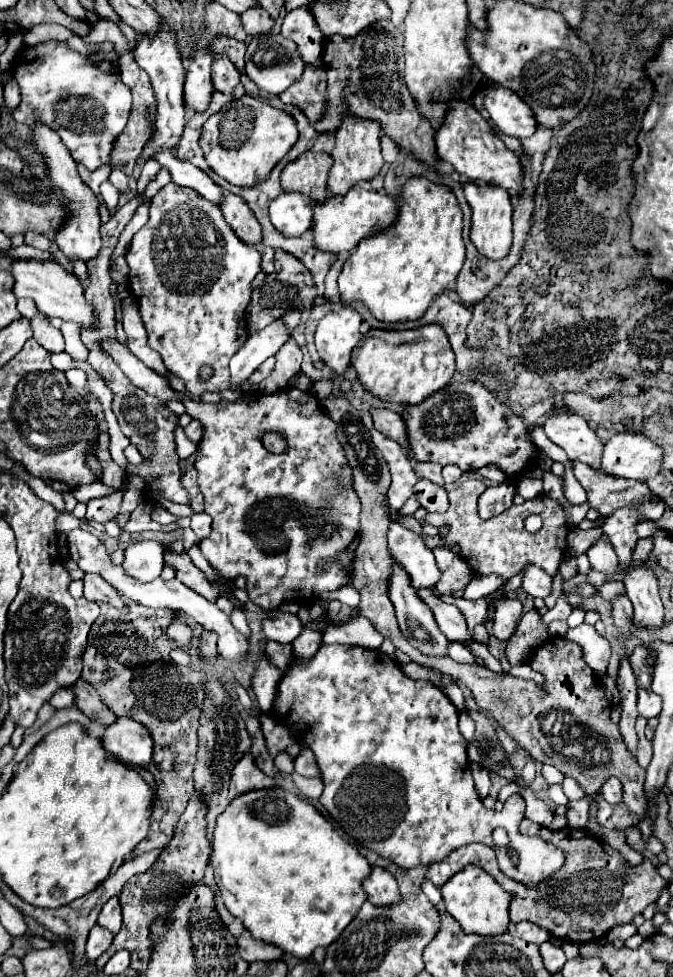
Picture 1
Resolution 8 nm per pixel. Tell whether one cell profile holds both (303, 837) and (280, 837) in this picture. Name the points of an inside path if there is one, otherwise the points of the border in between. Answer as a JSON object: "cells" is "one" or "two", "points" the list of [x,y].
{"cells":"one","points":[[292,838]]}

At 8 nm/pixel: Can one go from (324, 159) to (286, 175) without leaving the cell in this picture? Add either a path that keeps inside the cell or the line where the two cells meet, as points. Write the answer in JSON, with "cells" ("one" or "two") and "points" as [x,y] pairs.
{"cells":"one","points":[[290,176]]}

